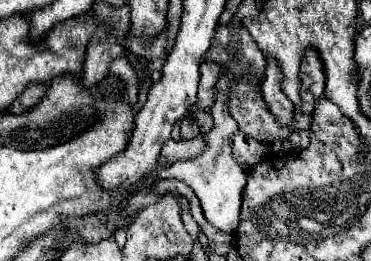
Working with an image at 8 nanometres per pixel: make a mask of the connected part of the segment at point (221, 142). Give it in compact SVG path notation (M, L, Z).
M226 67L226 75L218 81L218 97L216 97L216 103L212 107L214 129L204 135L208 149L196 159L178 161L168 168L158 167L156 176L158 179L173 177L188 183L192 187L192 191L196 193L196 197L200 199L200 207L202 207L206 221L212 227L216 227L224 233L234 233L236 227L238 227L238 221L240 221L240 201L242 201L242 191L244 191L244 185L246 185L246 173L236 163L236 159L232 157L232 149L230 149L230 137L232 137L232 133L238 131L238 125L226 109L226 99L228 99L226 89L228 89L228 85L230 85L230 69Z

